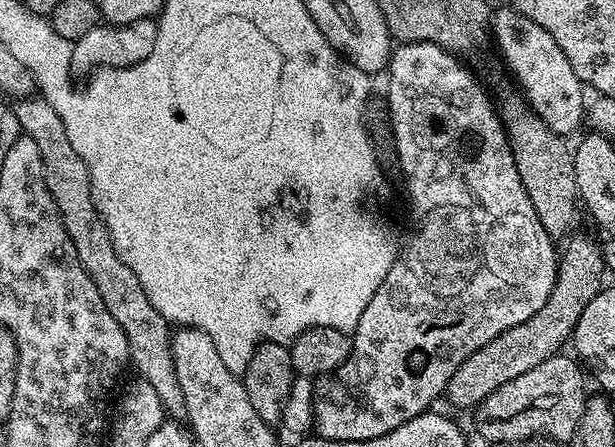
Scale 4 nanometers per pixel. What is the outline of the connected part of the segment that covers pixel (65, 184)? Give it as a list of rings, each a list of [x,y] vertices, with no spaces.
[[[30,97],[16,104],[17,120],[22,132],[29,135],[35,145],[39,145],[39,155],[43,157],[43,177],[47,181],[47,189],[53,194],[55,205],[71,243],[75,245],[75,253],[83,265],[83,269],[95,281],[95,289],[99,289],[99,297],[103,297],[103,305],[107,305],[107,313],[119,321],[119,329],[127,337],[129,357],[132,366],[137,366],[137,375],[148,381],[155,393],[159,393],[161,404],[174,420],[186,418],[185,398],[179,385],[173,360],[173,340],[169,320],[151,305],[151,297],[143,293],[143,285],[139,285],[139,277],[127,269],[127,265],[115,253],[115,245],[109,236],[107,225],[99,213],[91,193],[91,177],[87,173],[87,165],[83,165],[83,157],[75,153],[67,129],[63,129],[63,121],[46,99]]]

